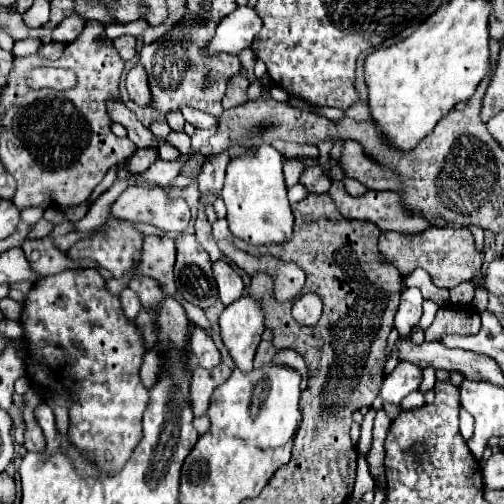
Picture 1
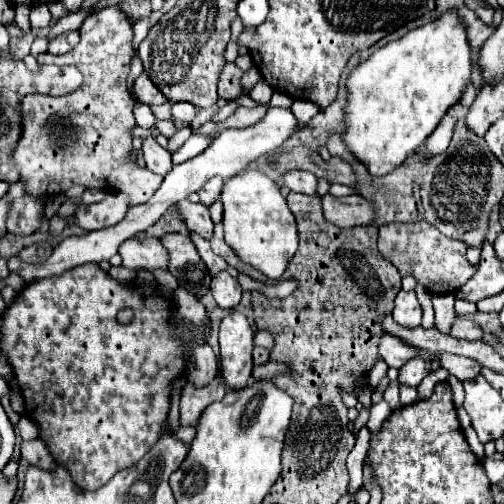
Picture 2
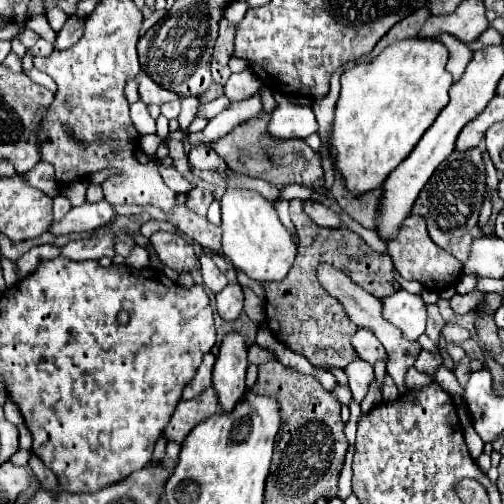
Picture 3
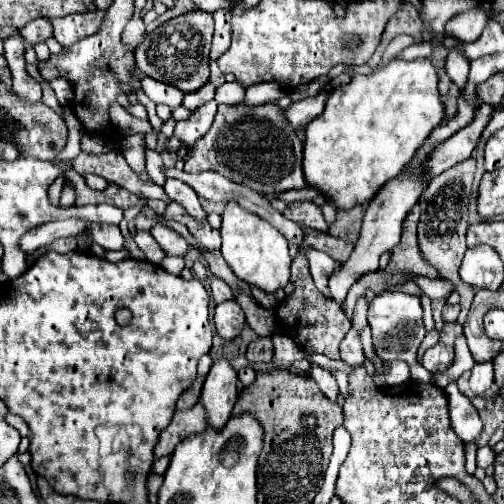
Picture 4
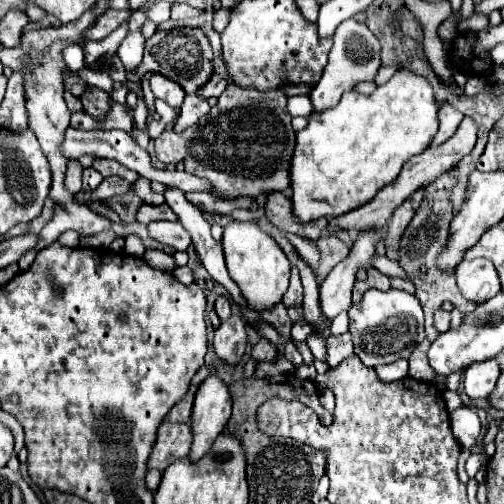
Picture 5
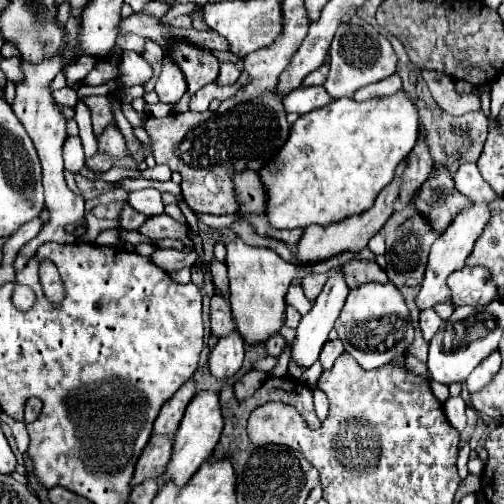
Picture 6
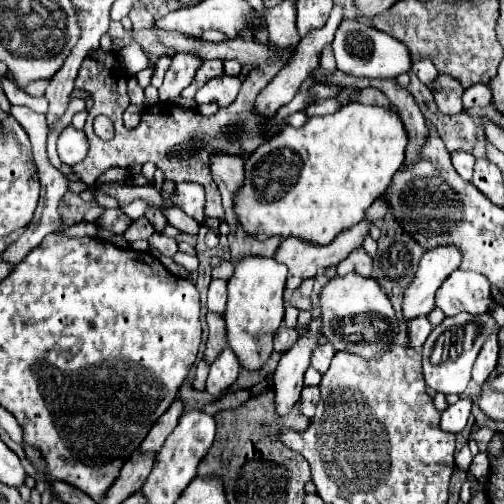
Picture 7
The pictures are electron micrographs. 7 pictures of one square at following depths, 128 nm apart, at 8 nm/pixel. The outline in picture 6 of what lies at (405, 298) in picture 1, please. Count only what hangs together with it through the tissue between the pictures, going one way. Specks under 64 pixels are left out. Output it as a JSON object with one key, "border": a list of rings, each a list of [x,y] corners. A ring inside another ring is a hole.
{"border":[[[366,282],[356,288],[350,288],[344,308],[334,324],[334,330],[338,332],[338,338],[344,344],[344,350],[364,368],[374,370],[382,364],[388,364],[396,356],[406,354],[408,344],[414,340],[414,328],[410,324],[408,306],[404,304],[404,298],[400,290],[394,288],[394,284],[386,282]]]}

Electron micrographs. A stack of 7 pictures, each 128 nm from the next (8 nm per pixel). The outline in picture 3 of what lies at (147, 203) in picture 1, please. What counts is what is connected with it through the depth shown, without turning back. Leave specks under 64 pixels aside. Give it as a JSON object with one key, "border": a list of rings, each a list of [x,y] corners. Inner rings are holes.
{"border":[[[102,200],[102,202],[96,202],[96,204],[82,204],[78,208],[72,208],[64,220],[58,220],[58,222],[52,222],[48,226],[48,232],[52,236],[64,236],[64,234],[72,234],[72,232],[86,232],[86,230],[94,230],[94,228],[100,228],[102,224],[106,224],[110,218],[114,218],[114,210],[112,206]]]}

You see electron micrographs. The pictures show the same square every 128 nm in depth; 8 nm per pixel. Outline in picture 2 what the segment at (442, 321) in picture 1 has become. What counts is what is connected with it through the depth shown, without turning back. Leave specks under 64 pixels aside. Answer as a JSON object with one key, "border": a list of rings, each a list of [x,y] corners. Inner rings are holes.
{"border":[[[456,318],[456,324],[452,326],[450,335],[455,338],[462,338],[462,340],[475,341],[482,336],[482,330],[464,318]]]}

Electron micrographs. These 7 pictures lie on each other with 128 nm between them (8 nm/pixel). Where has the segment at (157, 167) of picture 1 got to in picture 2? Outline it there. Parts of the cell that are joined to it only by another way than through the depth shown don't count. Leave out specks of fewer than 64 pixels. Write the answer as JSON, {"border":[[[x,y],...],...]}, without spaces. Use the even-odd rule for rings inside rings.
{"border":[[[192,134],[192,136],[184,142],[184,146],[172,156],[172,162],[174,162],[174,164],[180,164],[180,162],[184,162],[186,158],[194,158],[194,156],[202,154],[202,152],[210,146],[212,138],[214,138],[214,134],[208,134],[208,136]]]}

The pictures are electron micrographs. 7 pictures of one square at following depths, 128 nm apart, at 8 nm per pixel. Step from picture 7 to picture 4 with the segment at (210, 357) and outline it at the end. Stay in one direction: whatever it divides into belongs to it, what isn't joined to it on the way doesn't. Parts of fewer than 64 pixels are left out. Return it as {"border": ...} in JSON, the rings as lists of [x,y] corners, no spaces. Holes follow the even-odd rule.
{"border":[[[216,276],[210,278],[210,290],[212,290],[214,304],[222,304],[224,300],[230,300],[232,298],[232,292],[230,292],[228,284],[224,284],[224,280],[220,280]]]}

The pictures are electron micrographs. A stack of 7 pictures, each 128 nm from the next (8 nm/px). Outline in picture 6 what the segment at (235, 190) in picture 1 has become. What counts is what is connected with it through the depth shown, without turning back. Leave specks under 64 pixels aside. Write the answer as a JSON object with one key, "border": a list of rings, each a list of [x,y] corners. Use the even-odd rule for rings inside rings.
{"border":[[[234,238],[228,246],[228,256],[226,256],[226,266],[228,266],[228,276],[230,276],[230,308],[232,308],[232,318],[236,322],[236,330],[240,336],[244,336],[244,342],[254,346],[260,342],[266,342],[270,336],[274,336],[282,326],[284,326],[284,308],[286,308],[286,292],[292,282],[292,278],[304,278],[311,273],[327,273],[332,269],[342,266],[352,258],[368,258],[374,260],[374,254],[364,248],[362,252],[353,254],[345,252],[330,258],[324,262],[318,262],[308,266],[297,266],[292,262],[282,260],[276,252],[268,248],[256,248],[244,244],[240,238]]]}

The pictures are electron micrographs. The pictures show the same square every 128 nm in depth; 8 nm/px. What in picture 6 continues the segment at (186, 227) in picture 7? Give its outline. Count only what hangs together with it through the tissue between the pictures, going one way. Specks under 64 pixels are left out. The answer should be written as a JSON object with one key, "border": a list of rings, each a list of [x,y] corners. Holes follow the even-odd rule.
{"border":[[[144,188],[144,190],[130,192],[128,204],[130,204],[136,212],[146,214],[146,216],[156,216],[156,214],[162,214],[162,212],[164,212],[164,204],[162,204],[160,192],[154,190],[154,188]]]}

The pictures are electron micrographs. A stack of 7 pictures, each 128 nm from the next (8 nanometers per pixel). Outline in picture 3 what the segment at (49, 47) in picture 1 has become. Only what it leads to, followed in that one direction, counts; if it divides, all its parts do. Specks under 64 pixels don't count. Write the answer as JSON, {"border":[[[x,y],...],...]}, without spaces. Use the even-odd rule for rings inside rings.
{"border":[[[70,16],[64,24],[64,28],[58,32],[58,38],[56,38],[56,50],[66,50],[70,48],[72,44],[76,44],[80,40],[80,36],[84,34],[84,18],[78,18],[78,16]]]}

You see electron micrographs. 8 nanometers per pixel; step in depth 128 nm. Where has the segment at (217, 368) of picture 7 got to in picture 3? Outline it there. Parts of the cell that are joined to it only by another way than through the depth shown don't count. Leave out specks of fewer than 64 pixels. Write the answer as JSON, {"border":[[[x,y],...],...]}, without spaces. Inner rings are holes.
{"border":[[[228,284],[220,294],[216,294],[216,310],[224,320],[236,320],[244,308],[244,294],[240,284]]]}

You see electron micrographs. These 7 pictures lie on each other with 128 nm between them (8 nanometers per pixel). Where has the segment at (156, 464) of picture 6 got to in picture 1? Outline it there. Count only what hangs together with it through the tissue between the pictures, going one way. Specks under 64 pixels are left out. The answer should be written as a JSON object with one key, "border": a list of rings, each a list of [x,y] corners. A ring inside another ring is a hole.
{"border":[[[224,364],[216,366],[216,368],[200,368],[196,366],[192,372],[192,384],[190,384],[190,404],[192,404],[192,412],[194,416],[204,416],[208,410],[208,402],[212,392],[224,384],[224,380],[228,380],[228,376],[232,374],[232,370]]]}

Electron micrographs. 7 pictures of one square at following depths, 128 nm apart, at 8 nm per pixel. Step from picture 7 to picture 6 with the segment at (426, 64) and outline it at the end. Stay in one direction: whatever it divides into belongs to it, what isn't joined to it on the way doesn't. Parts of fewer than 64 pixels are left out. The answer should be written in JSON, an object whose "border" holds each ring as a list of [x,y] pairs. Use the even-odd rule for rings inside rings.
{"border":[[[422,70],[422,76],[430,88],[432,98],[436,100],[436,104],[452,114],[452,116],[462,116],[468,112],[476,112],[480,110],[480,98],[476,94],[458,94],[454,90],[454,80],[448,78],[446,74],[440,74],[436,70]]]}

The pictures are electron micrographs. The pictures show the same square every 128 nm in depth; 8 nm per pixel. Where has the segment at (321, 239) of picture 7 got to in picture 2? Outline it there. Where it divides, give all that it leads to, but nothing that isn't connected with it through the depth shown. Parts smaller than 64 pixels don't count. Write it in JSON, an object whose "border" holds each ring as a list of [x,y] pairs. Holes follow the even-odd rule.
{"border":[[[448,12],[442,18],[436,18],[416,30],[410,30],[406,36],[388,42],[386,46],[378,48],[368,60],[360,62],[346,80],[346,128],[342,130],[346,148],[368,168],[372,176],[384,176],[392,172],[408,156],[412,156],[416,148],[424,144],[424,140],[434,132],[436,124],[444,118],[446,110],[456,104],[456,100],[460,100],[470,74],[472,58],[466,40],[466,28],[454,12]]]}

